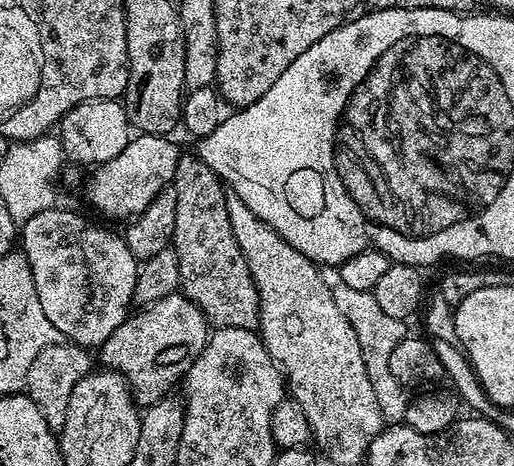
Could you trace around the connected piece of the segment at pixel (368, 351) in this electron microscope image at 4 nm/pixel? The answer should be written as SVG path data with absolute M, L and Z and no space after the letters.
M322 266L322 279L328 284L328 292L332 292L332 300L336 300L336 308L344 312L344 320L352 324L352 332L356 332L356 340L360 340L360 348L364 356L364 368L368 368L368 380L372 380L372 392L376 392L376 404L380 404L380 412L383 419L390 424L398 424L403 421L406 405L408 403L407 391L392 376L390 361L392 360L392 348L400 344L402 338L407 337L407 323L396 316L388 316L380 304L376 304L371 292L359 292L351 288L342 277L336 266Z

